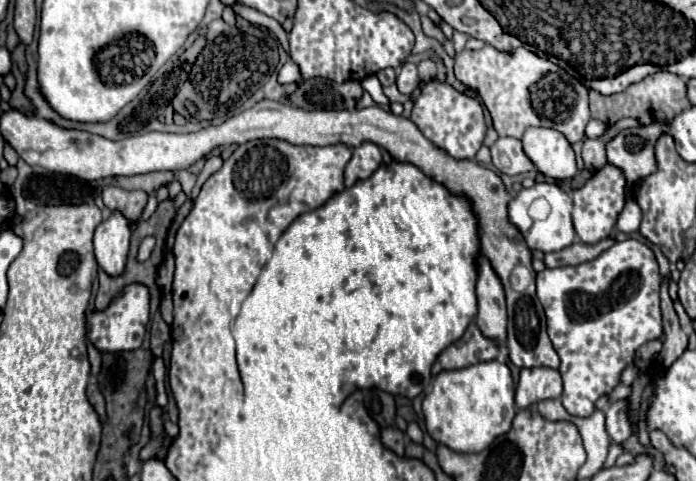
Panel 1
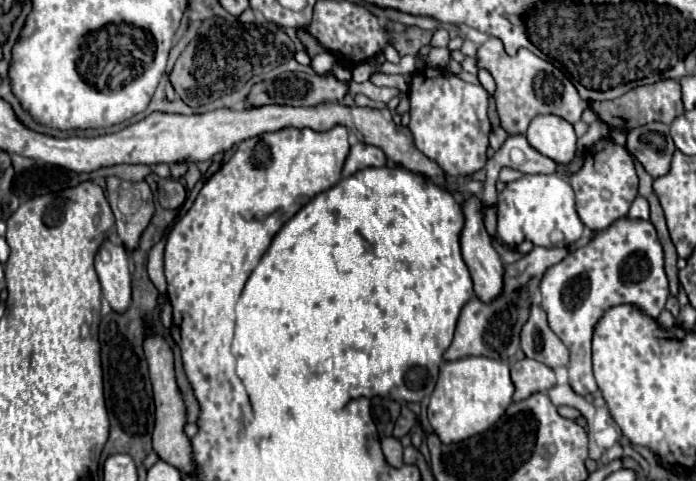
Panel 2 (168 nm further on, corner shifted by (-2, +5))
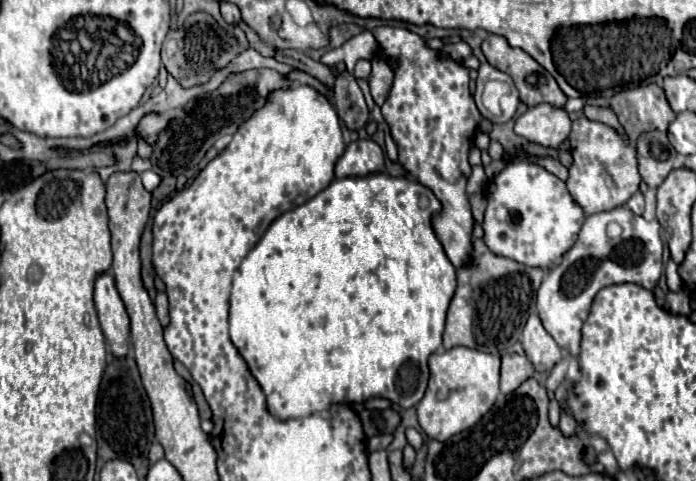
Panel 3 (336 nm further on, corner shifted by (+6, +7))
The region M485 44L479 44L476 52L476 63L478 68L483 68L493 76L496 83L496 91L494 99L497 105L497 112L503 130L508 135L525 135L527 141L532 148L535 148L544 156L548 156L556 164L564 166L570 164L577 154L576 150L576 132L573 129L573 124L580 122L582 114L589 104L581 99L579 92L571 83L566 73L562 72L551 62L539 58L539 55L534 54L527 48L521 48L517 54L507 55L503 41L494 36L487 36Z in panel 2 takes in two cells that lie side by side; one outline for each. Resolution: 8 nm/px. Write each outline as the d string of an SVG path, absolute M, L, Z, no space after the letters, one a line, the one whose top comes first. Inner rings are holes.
M494 36L485 39L487 42L478 46L476 63L478 68L489 71L495 80L496 110L501 120L500 126L508 135L524 135L531 120L541 114L560 116L571 125L581 121L581 115L589 104L581 99L566 73L527 48L521 48L517 54L507 55L502 40Z
M541 114L535 116L525 137L532 148L548 156L556 164L570 164L577 154L574 126L560 116Z

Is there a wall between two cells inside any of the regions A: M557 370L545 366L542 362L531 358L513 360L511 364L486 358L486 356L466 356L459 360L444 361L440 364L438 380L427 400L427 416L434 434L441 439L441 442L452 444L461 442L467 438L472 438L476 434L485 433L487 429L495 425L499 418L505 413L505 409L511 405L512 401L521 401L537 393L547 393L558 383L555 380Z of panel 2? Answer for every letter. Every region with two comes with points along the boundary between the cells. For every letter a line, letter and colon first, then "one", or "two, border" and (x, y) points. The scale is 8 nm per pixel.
A: two, border (510, 364), (509, 375), (513, 384), (512, 400)

